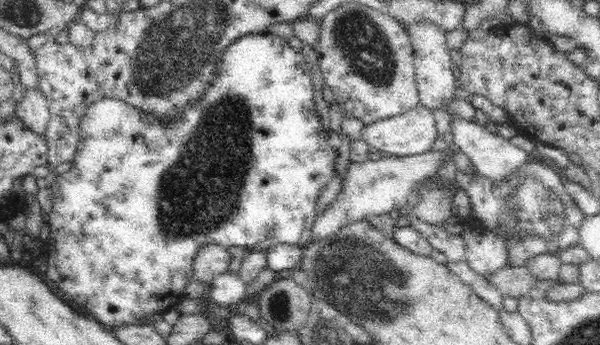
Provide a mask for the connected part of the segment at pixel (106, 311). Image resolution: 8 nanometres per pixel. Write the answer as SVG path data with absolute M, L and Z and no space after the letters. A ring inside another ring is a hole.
M260 33L256 35L244 35L244 37L238 38L234 43L231 43L224 51L222 51L221 59L218 60L214 75L206 87L196 99L186 103L184 107L180 109L174 109L172 113L167 116L156 117L156 114L148 115L148 113L141 113L138 107L125 103L117 98L106 97L100 98L92 105L88 105L85 108L84 115L81 115L80 119L80 141L78 147L73 151L72 157L69 159L70 169L68 171L58 174L56 181L51 185L54 201L52 210L49 213L48 225L49 225L49 236L46 239L44 245L44 252L47 256L47 271L43 274L45 283L48 283L48 287L54 287L58 291L58 295L62 295L65 305L68 305L74 309L74 311L86 311L86 313L92 313L92 317L101 323L107 329L122 329L122 327L130 327L130 325L152 325L155 326L157 323L156 317L160 317L161 314L166 313L169 309L176 307L184 297L184 287L192 281L194 278L194 261L198 251L201 247L207 244L220 244L226 247L244 247L247 250L263 250L276 245L277 243L284 242L294 244L303 247L305 244L310 243L313 239L312 229L315 223L315 208L319 196L322 193L322 189L332 181L334 177L335 165L337 153L333 150L326 141L327 132L324 129L318 116L318 111L315 107L314 101L314 83L312 82L313 77L311 76L313 69L309 66L304 56L300 52L294 49L288 42L287 38L281 38L277 35L270 33Z

